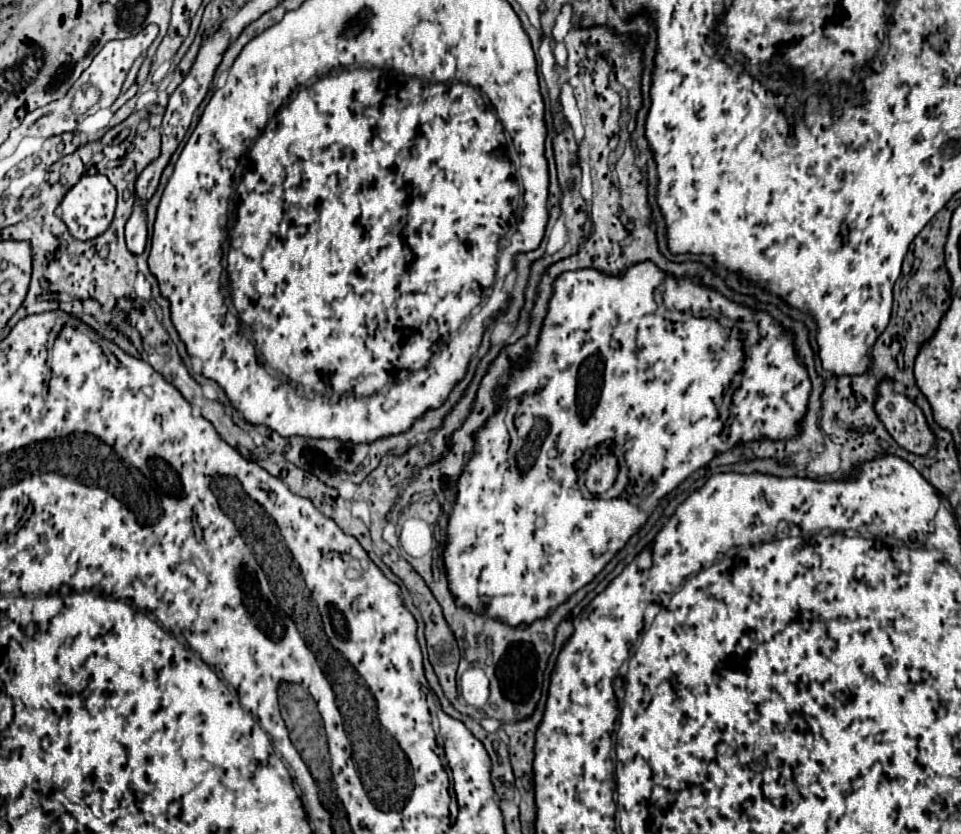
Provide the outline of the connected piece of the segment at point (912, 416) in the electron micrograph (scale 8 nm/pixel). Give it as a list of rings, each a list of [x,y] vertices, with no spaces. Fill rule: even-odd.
[[[882,381],[878,387],[876,413],[902,449],[914,455],[928,455],[934,449],[936,437],[930,431],[922,409],[918,409],[908,397],[894,393],[890,381]]]

